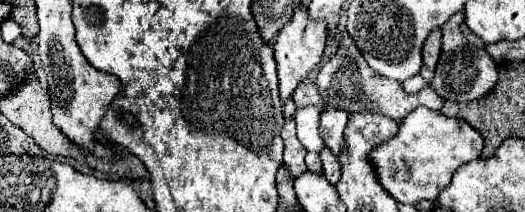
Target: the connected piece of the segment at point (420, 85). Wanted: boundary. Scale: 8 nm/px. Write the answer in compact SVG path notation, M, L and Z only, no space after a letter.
M414 75L414 77L410 77L408 81L402 83L402 87L404 87L406 93L418 93L418 91L424 89L426 85L428 85L428 83L422 79L422 75Z

